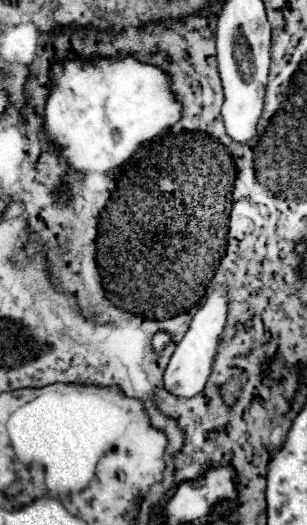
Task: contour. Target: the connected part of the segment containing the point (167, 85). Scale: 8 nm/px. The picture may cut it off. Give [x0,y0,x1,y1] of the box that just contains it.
[42,55,184,179]

